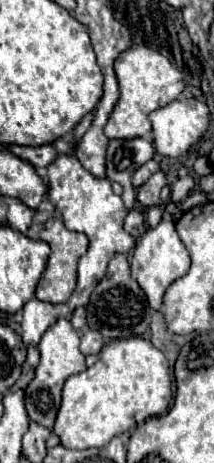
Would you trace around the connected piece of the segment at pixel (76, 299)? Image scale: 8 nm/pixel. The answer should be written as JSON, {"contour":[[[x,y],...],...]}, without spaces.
{"contour":[[[58,155],[56,161],[50,163],[46,169],[46,181],[50,187],[48,199],[56,205],[58,211],[62,211],[67,229],[86,233],[86,237],[90,239],[88,251],[78,261],[78,287],[66,303],[70,311],[74,311],[78,305],[88,303],[98,281],[106,275],[108,261],[114,257],[114,253],[128,253],[134,247],[136,239],[130,237],[130,233],[126,233],[122,227],[128,211],[124,209],[122,199],[112,191],[110,181],[106,177],[94,177],[82,167],[76,157]]]}

